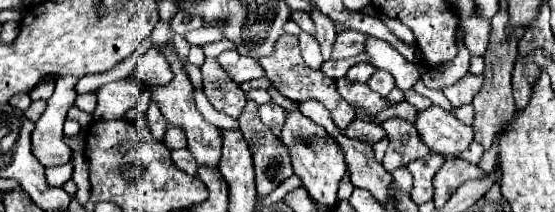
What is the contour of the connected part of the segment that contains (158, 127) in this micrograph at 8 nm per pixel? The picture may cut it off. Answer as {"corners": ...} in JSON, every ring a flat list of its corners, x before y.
{"corners":[[150,103,147,110,147,119,152,136,162,142,167,130,167,122,156,103]]}

